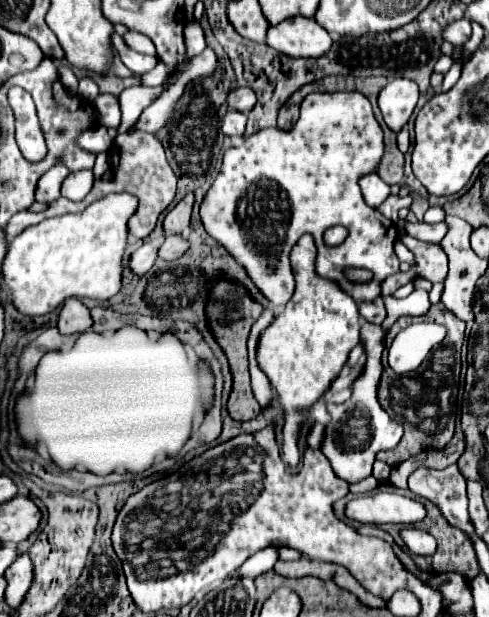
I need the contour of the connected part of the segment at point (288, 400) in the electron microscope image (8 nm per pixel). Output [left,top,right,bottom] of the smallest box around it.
[258,235,360,465]

